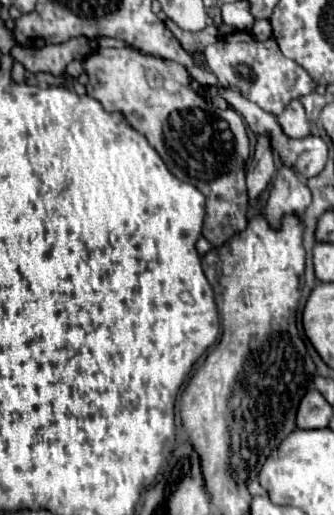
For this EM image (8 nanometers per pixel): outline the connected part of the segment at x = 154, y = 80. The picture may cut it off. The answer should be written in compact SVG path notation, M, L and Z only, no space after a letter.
M131 47L97 49L83 67L89 75L87 95L101 101L103 109L121 113L127 123L147 137L169 171L185 183L195 185L207 199L203 237L221 247L247 225L245 163L249 159L249 137L243 117L235 109L215 109L191 87L187 69L175 61L143 55Z

